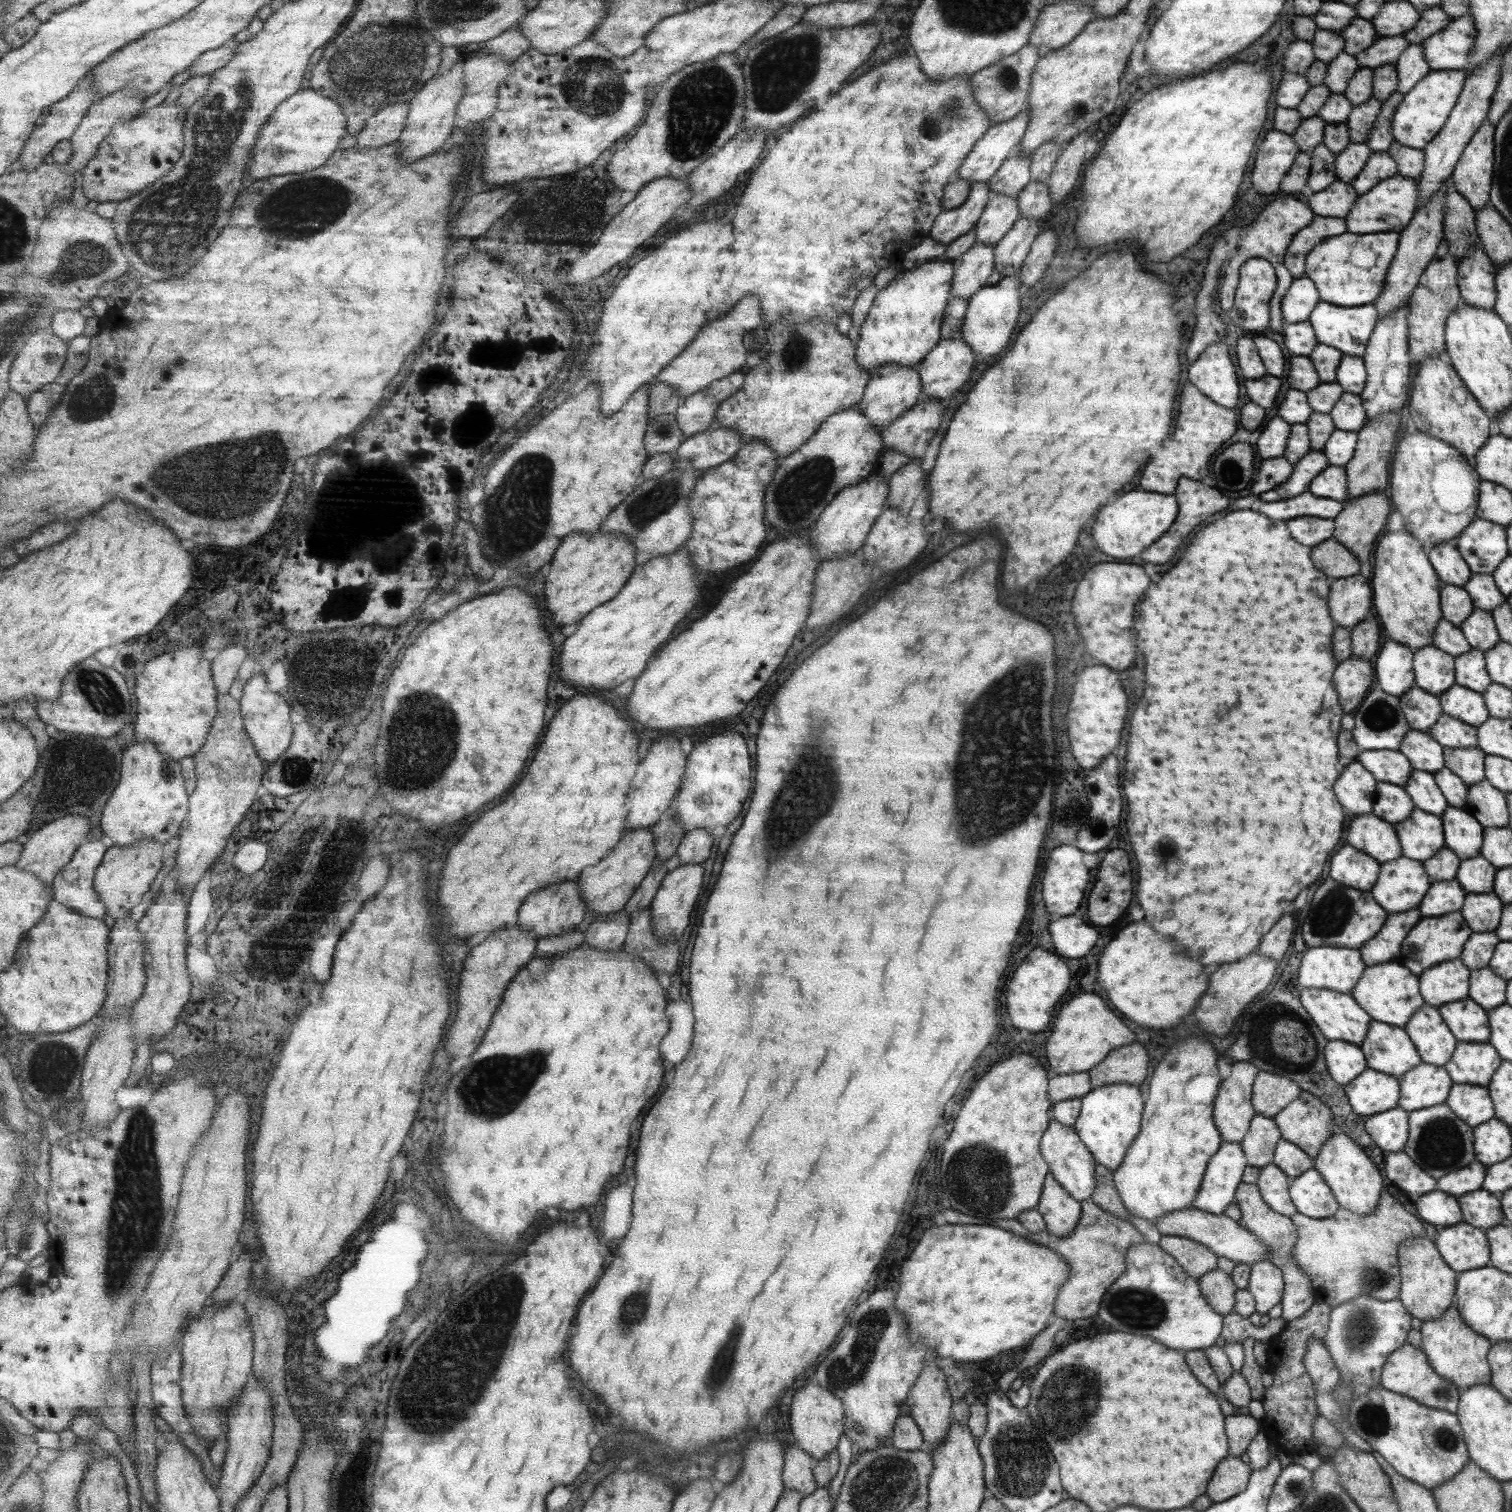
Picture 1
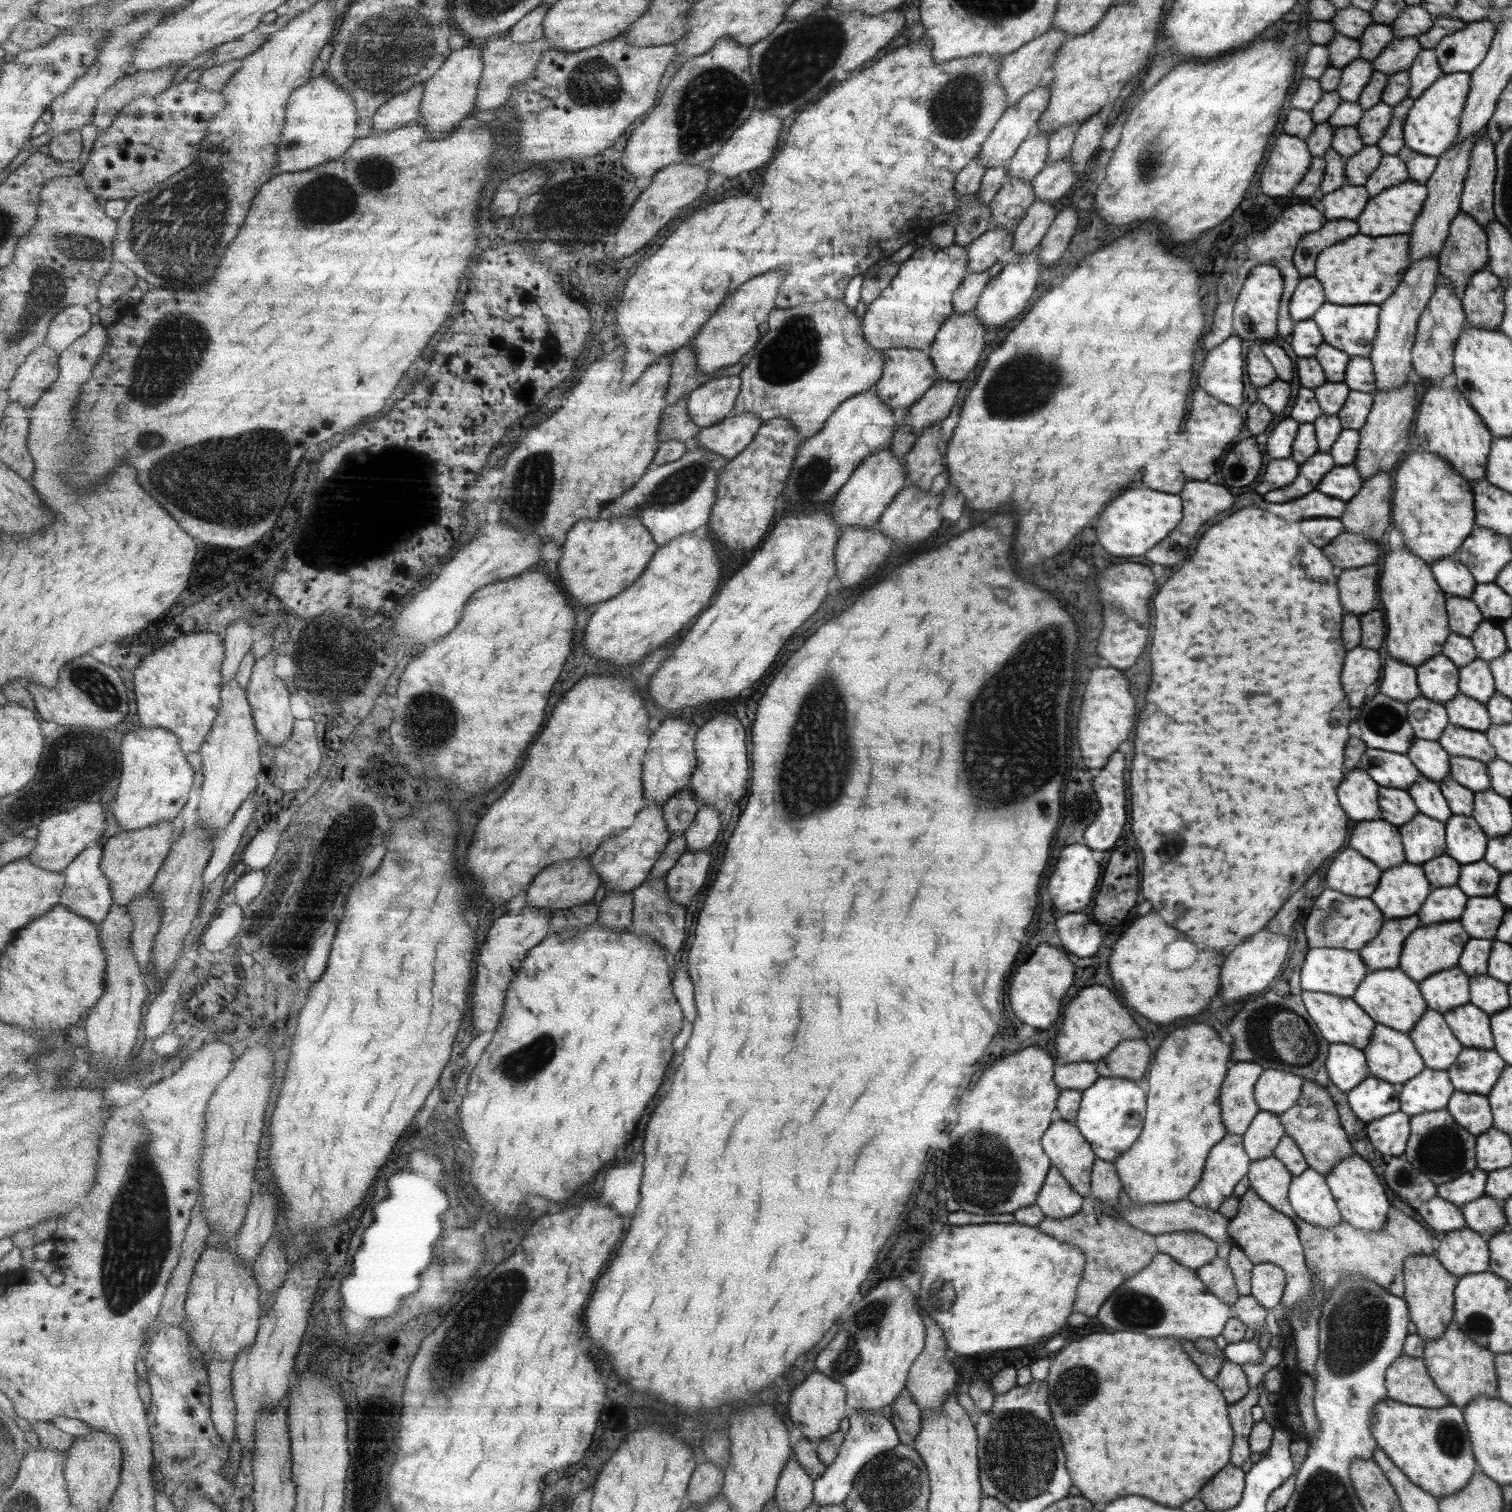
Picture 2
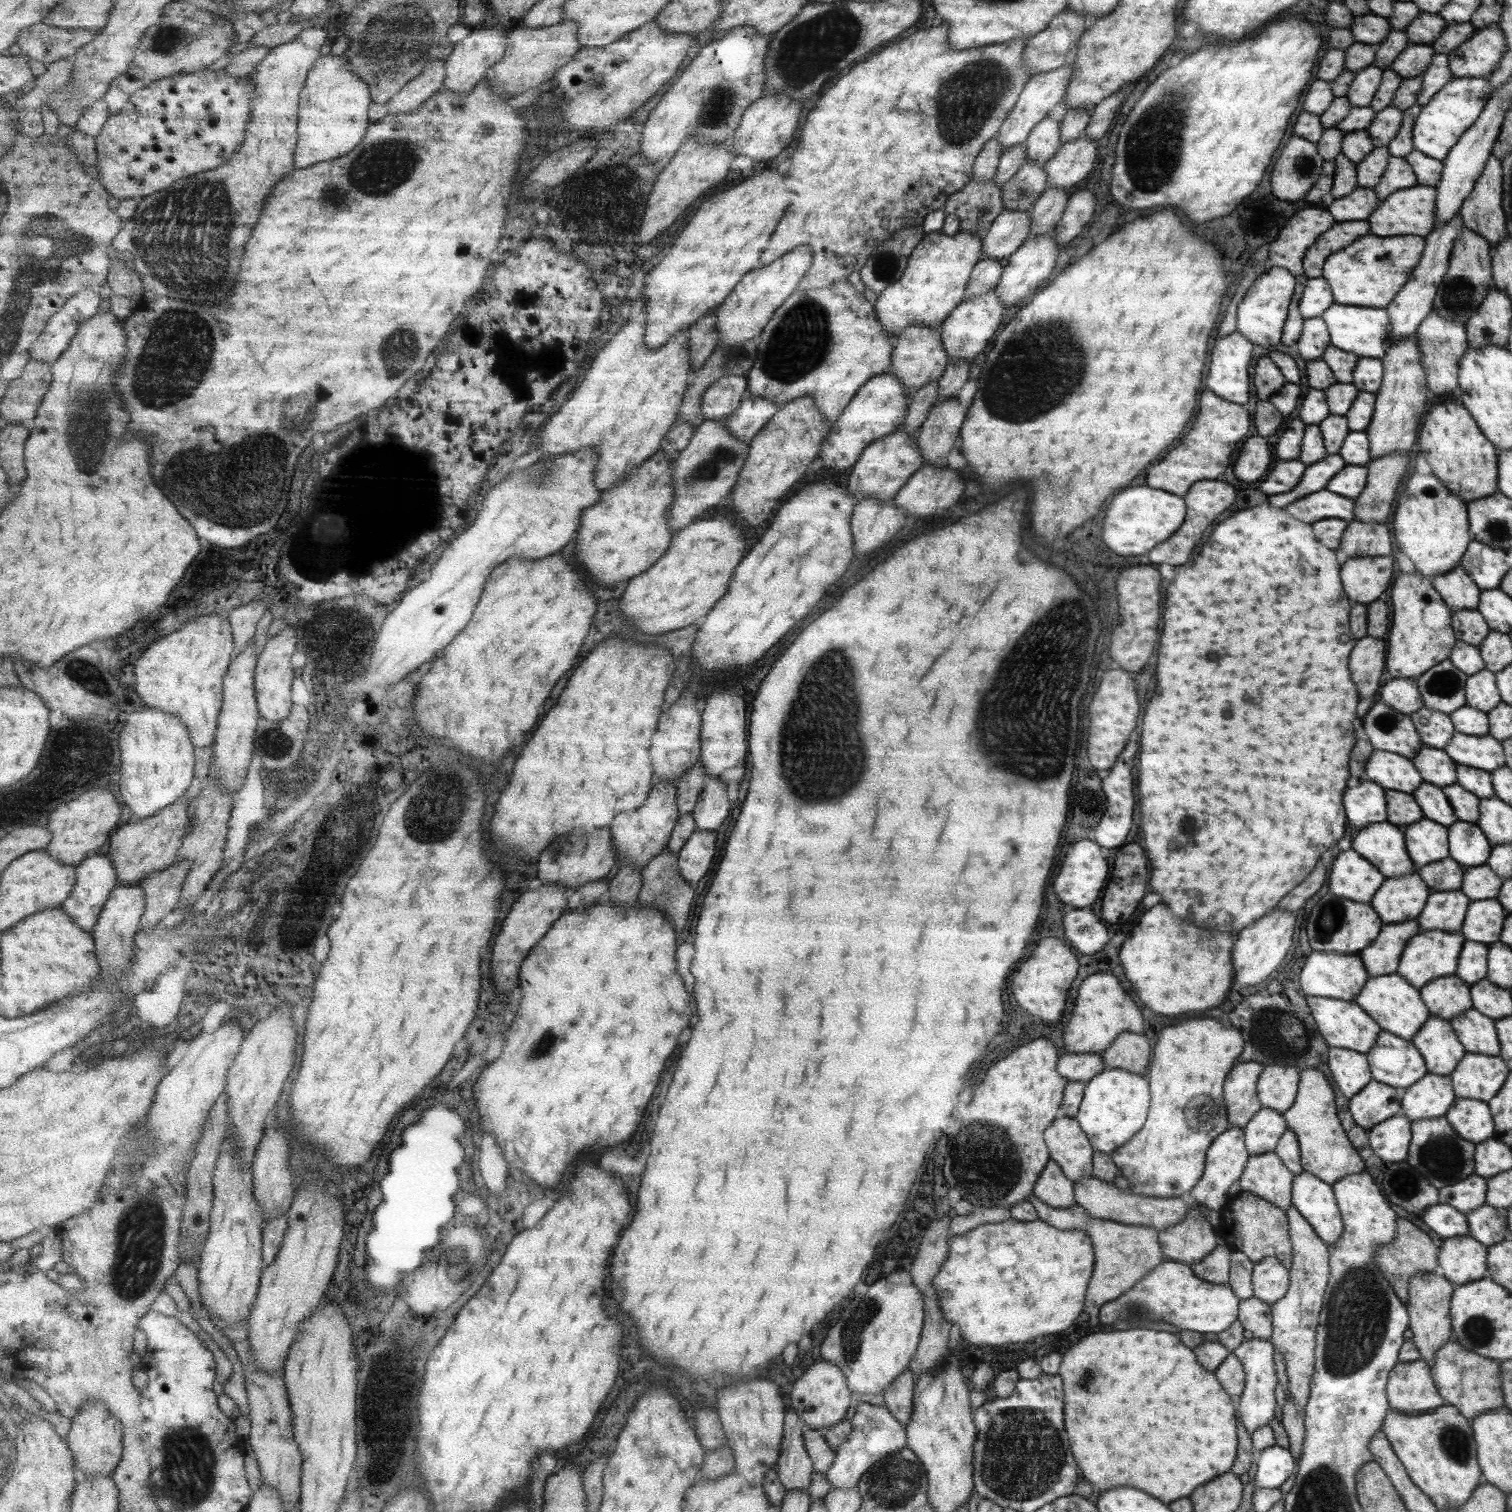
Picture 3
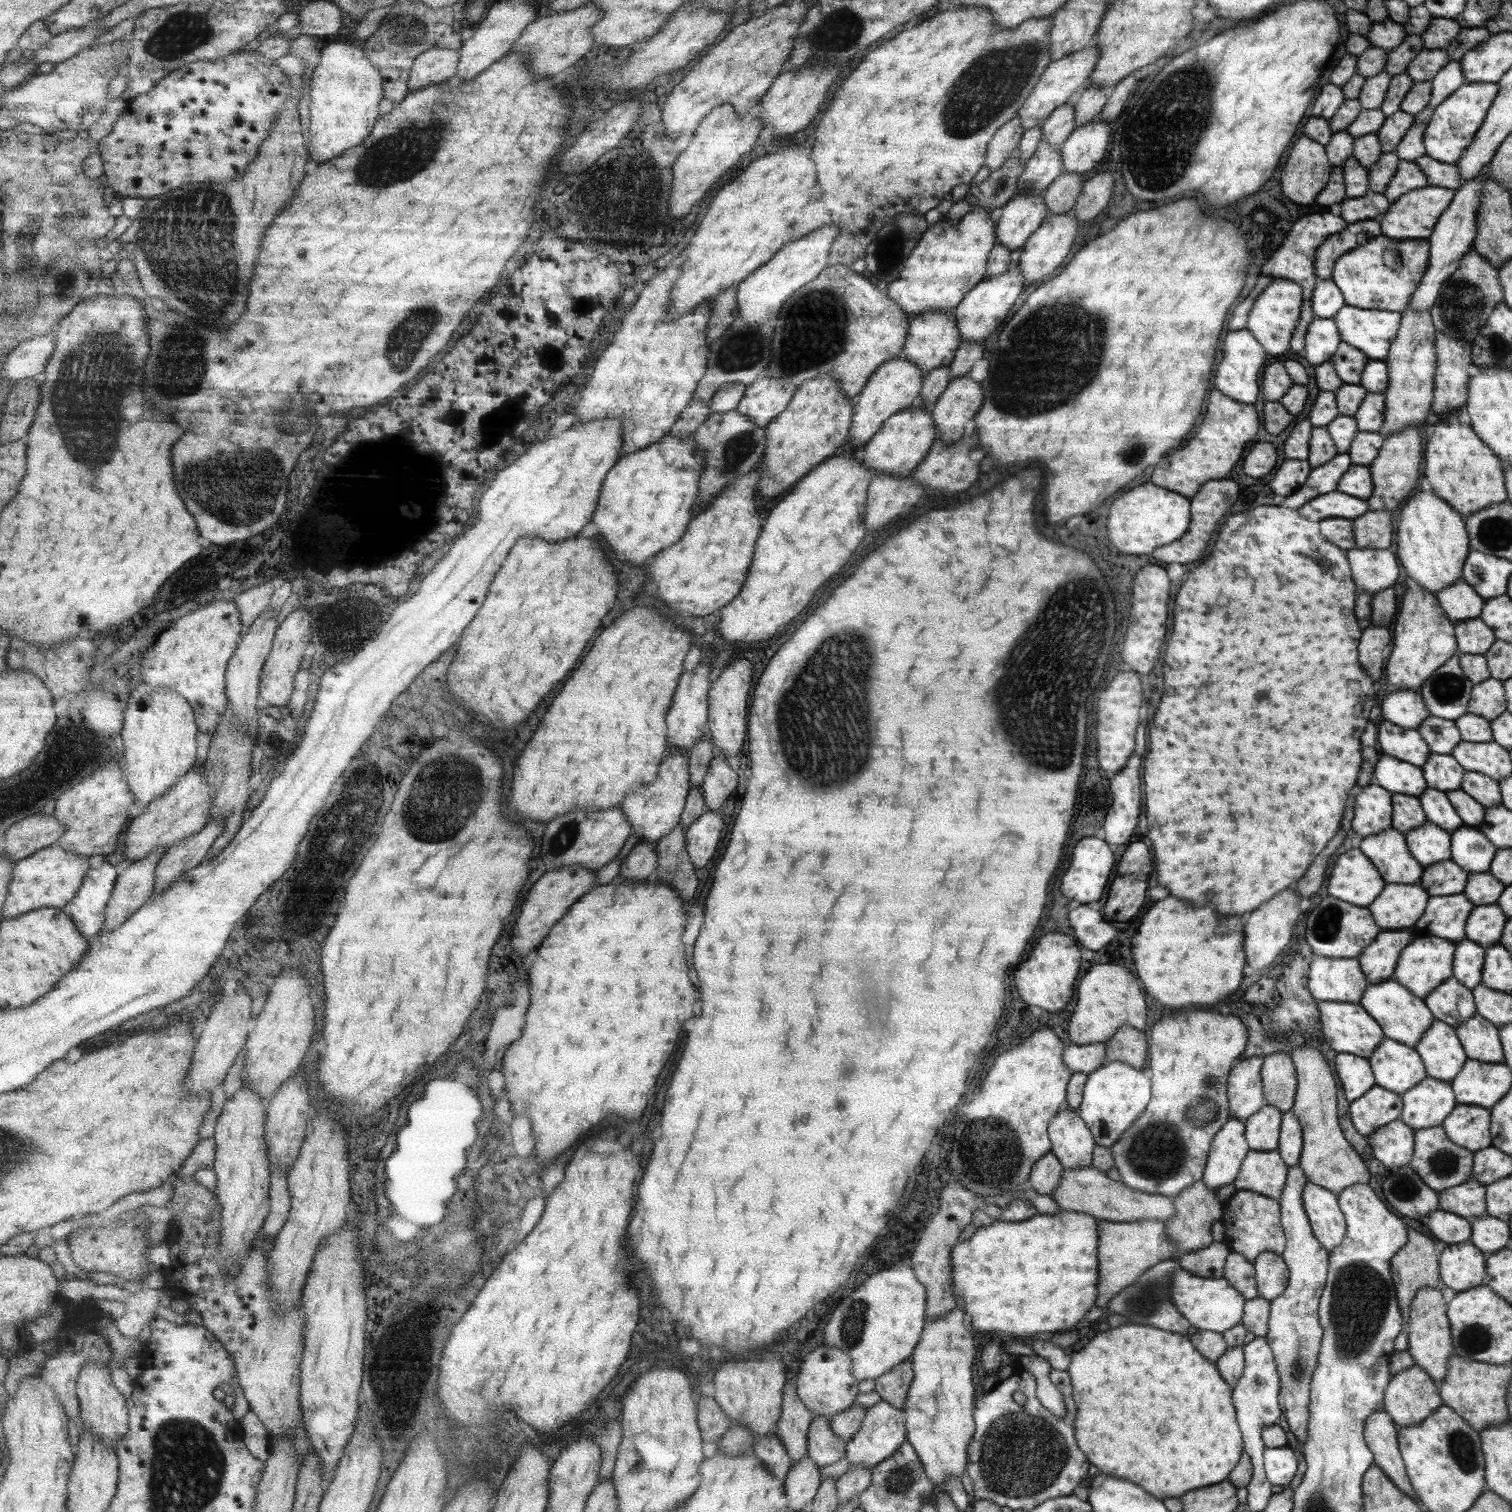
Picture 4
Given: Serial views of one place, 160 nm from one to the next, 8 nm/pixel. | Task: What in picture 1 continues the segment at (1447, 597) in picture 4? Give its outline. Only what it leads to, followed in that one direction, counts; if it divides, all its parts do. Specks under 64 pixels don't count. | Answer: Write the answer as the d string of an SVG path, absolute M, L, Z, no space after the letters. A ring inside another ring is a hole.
M1454 540L1427 546L1429 562L1436 571L1441 584L1450 584L1464 588L1472 575L1467 563L1461 558Z

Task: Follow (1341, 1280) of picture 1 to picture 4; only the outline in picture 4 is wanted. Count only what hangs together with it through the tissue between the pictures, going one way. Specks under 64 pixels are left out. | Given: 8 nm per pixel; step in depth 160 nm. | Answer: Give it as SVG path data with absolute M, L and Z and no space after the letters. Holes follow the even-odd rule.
M1408 1228L1409 1241L1403 1249L1398 1250L1390 1261L1392 1281L1396 1283L1397 1302L1404 1325L1408 1322L1410 1305L1419 1286L1436 1288L1440 1272L1437 1272L1437 1256L1433 1258L1433 1242L1423 1234ZM1437 1274L1437 1278L1435 1278Z

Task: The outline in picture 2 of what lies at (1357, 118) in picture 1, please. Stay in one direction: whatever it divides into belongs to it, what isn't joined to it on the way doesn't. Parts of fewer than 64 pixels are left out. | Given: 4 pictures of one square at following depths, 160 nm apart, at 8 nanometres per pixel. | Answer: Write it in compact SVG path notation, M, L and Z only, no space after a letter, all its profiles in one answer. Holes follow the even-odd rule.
M1379 101L1369 110L1363 111L1361 120L1356 124L1359 140L1364 145L1376 145L1383 137L1389 126L1392 115L1392 107Z

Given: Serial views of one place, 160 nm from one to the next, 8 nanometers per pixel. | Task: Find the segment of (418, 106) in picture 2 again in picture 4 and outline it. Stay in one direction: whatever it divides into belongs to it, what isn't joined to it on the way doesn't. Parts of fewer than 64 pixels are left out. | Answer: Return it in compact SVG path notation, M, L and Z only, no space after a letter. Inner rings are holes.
M435 47L420 54L410 74L409 90L419 90L424 86L445 82L458 74L461 49L444 49Z

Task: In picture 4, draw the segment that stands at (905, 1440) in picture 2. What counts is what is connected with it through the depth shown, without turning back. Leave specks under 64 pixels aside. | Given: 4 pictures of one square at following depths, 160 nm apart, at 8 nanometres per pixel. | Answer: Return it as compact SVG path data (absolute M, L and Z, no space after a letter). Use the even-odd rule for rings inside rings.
M904 1358L898 1365L874 1380L874 1391L883 1402L888 1402L898 1409L902 1408L909 1385L912 1384L912 1367L910 1358Z

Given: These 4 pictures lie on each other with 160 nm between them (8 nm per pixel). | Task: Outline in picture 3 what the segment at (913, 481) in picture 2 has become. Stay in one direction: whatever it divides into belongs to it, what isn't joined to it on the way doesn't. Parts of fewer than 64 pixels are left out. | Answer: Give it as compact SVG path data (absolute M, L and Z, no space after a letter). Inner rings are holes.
M955 397L936 402L918 428L915 438L924 463L947 468L947 453L960 435L968 407L959 404Z

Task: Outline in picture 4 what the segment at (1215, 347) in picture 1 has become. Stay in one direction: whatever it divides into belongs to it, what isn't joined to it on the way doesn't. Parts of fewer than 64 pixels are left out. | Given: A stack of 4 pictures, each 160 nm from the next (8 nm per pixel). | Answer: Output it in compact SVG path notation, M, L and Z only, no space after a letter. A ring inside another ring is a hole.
M1247 329L1229 331L1223 342L1225 342L1225 350L1221 350L1222 359L1218 362L1217 378L1213 378L1213 386L1221 391L1221 394L1227 395L1238 403L1252 405L1257 398L1257 390L1259 390L1255 378L1263 370L1267 352Z

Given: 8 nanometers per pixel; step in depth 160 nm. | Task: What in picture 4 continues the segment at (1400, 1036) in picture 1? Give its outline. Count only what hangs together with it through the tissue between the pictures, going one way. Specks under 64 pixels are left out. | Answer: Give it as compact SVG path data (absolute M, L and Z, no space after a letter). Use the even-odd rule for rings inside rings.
M1385 1037L1371 1052L1367 1061L1371 1073L1375 1075L1375 1084L1398 1095L1407 1093L1409 1089L1416 1086L1427 1076L1424 1063L1421 1062L1420 1055L1417 1054L1414 1047L1408 1047L1404 1043L1396 1042L1391 1038Z

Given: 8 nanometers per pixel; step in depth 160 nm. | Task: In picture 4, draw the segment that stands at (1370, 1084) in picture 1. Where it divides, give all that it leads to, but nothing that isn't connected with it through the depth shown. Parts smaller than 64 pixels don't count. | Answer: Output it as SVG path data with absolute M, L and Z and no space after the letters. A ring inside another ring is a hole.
M1374 1084L1357 1101L1350 1103L1351 1125L1358 1134L1368 1137L1377 1129L1397 1121L1403 1109L1403 1100L1393 1091Z

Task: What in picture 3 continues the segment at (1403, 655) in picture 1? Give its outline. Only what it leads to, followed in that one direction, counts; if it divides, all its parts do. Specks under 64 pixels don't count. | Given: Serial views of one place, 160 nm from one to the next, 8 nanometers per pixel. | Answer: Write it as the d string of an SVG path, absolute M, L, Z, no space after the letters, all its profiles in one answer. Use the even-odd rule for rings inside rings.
M1391 678L1379 690L1377 701L1399 714L1412 715L1424 708L1423 696L1420 695L1416 678Z

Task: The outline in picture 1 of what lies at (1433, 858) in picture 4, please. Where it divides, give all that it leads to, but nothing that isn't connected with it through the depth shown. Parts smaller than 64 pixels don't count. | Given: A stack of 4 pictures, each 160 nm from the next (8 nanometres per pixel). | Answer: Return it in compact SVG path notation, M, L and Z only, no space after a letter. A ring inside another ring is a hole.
M1414 808L1405 821L1394 826L1405 858L1423 863L1444 846L1443 822L1437 815Z

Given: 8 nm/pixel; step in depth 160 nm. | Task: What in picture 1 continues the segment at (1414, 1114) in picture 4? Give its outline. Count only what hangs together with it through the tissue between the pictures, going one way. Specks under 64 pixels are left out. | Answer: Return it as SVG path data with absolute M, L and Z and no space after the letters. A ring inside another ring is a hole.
M1423 1061L1399 1078L1399 1107L1405 1113L1444 1104L1452 1088L1451 1076L1442 1066Z

